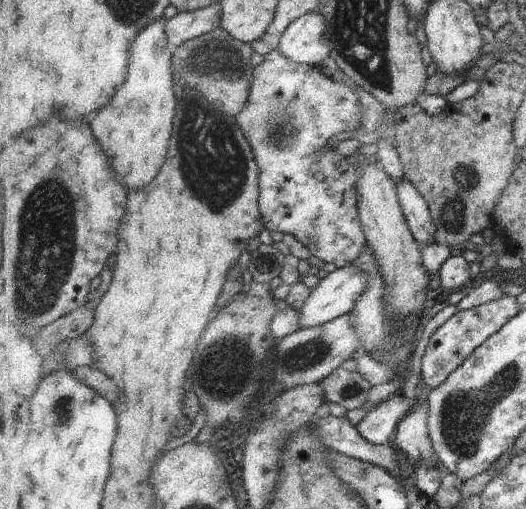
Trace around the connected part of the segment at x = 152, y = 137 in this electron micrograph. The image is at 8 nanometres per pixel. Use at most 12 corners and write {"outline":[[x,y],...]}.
{"outline":[[165,19],[129,57],[126,85],[96,113],[116,178],[160,173],[176,115]]}

